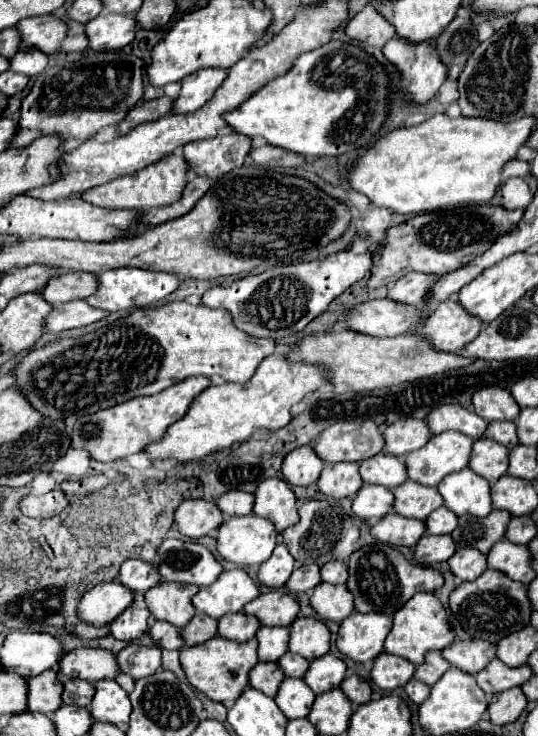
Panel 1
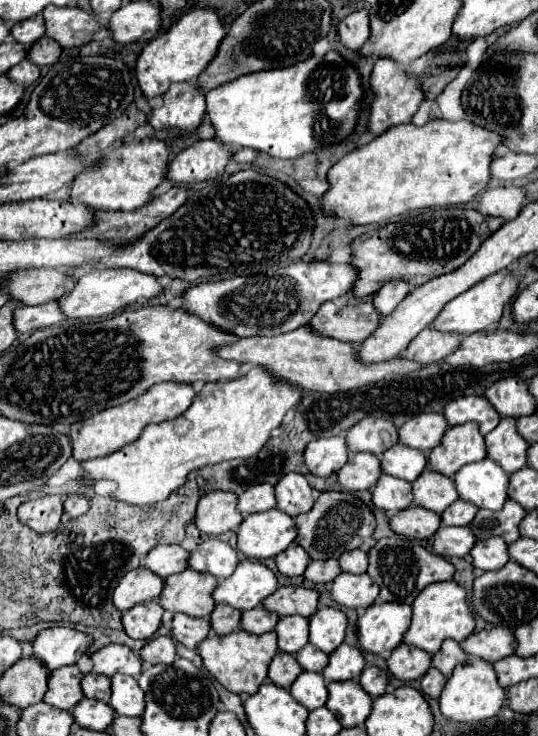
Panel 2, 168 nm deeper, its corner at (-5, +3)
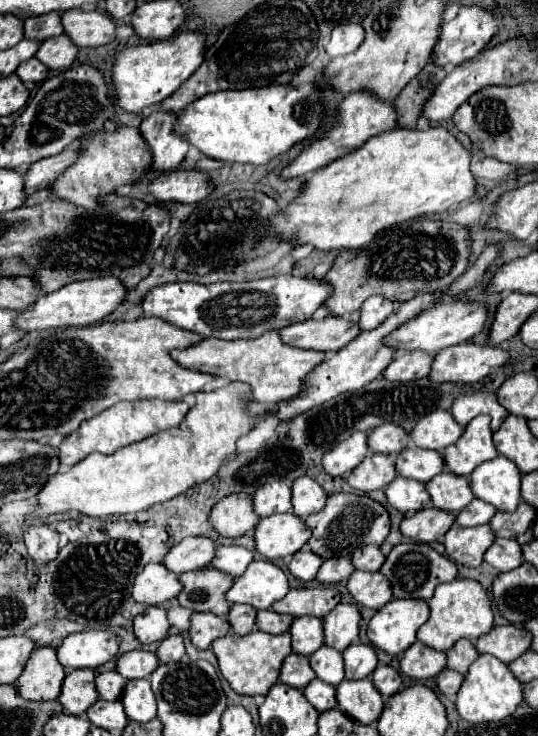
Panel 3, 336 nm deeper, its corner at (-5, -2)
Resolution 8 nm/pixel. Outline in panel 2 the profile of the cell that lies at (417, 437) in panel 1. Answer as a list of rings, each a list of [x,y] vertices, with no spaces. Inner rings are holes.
[[[421,413],[399,429],[399,441],[419,451],[431,451],[439,445],[447,427],[449,425],[441,413]]]

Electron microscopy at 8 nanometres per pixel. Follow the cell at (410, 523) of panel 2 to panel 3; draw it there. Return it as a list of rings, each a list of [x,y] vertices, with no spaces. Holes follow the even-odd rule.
[[[423,508],[401,522],[401,532],[415,542],[431,544],[441,536],[445,536],[445,532],[453,526],[455,518],[457,516],[453,512],[449,514],[437,508]]]

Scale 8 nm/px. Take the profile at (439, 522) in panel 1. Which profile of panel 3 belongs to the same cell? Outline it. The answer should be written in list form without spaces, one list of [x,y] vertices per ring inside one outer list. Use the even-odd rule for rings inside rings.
[[[473,500],[469,506],[465,506],[459,516],[457,516],[457,524],[459,526],[479,526],[479,524],[489,524],[489,520],[495,516],[497,508],[493,508],[491,504],[485,504],[483,500]]]

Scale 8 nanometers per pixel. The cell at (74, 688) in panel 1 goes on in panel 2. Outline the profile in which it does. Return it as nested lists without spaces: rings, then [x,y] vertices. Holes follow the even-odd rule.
[[[87,673],[87,675],[83,675],[81,689],[83,689],[83,695],[85,695],[85,697],[107,703],[107,701],[109,701],[109,695],[111,695],[111,681],[109,681],[109,677],[105,677],[105,675]]]

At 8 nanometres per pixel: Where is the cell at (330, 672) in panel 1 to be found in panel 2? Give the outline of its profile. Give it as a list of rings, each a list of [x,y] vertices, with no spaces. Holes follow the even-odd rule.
[[[341,645],[329,655],[329,663],[323,669],[325,681],[351,681],[361,675],[365,659],[357,647]]]

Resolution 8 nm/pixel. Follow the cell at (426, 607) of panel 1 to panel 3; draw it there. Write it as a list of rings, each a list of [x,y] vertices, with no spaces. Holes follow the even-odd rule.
[[[457,578],[453,582],[439,584],[435,596],[429,600],[429,606],[431,606],[431,616],[417,632],[417,638],[435,650],[449,650],[457,640],[461,638],[475,640],[493,628],[491,598],[477,580]]]

